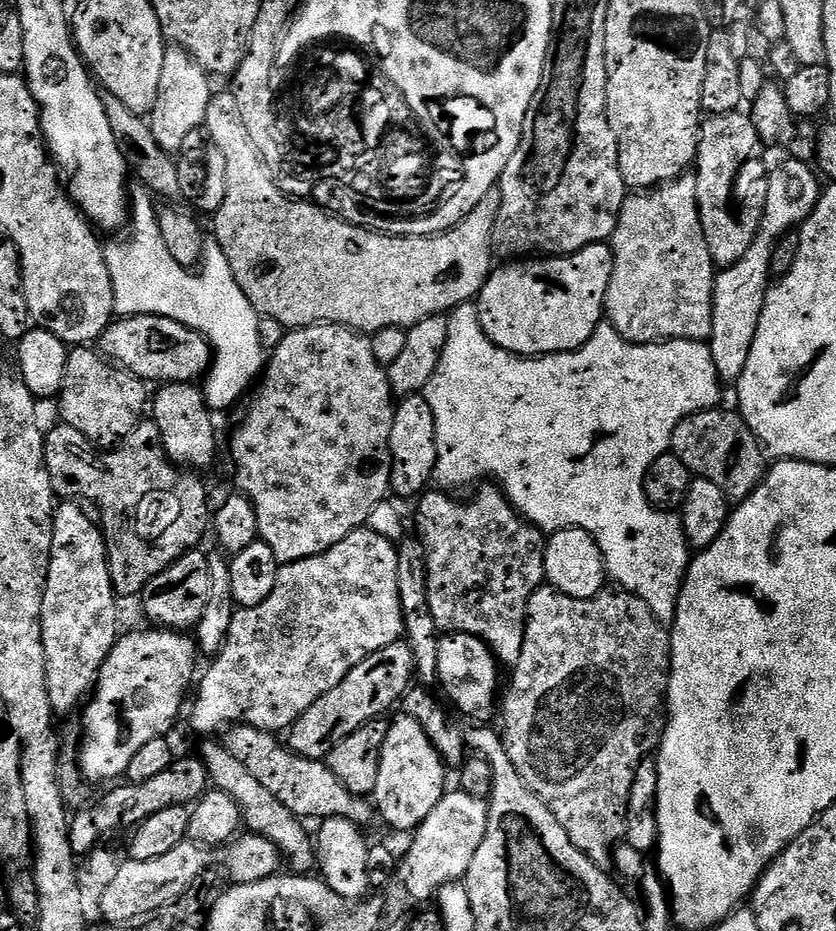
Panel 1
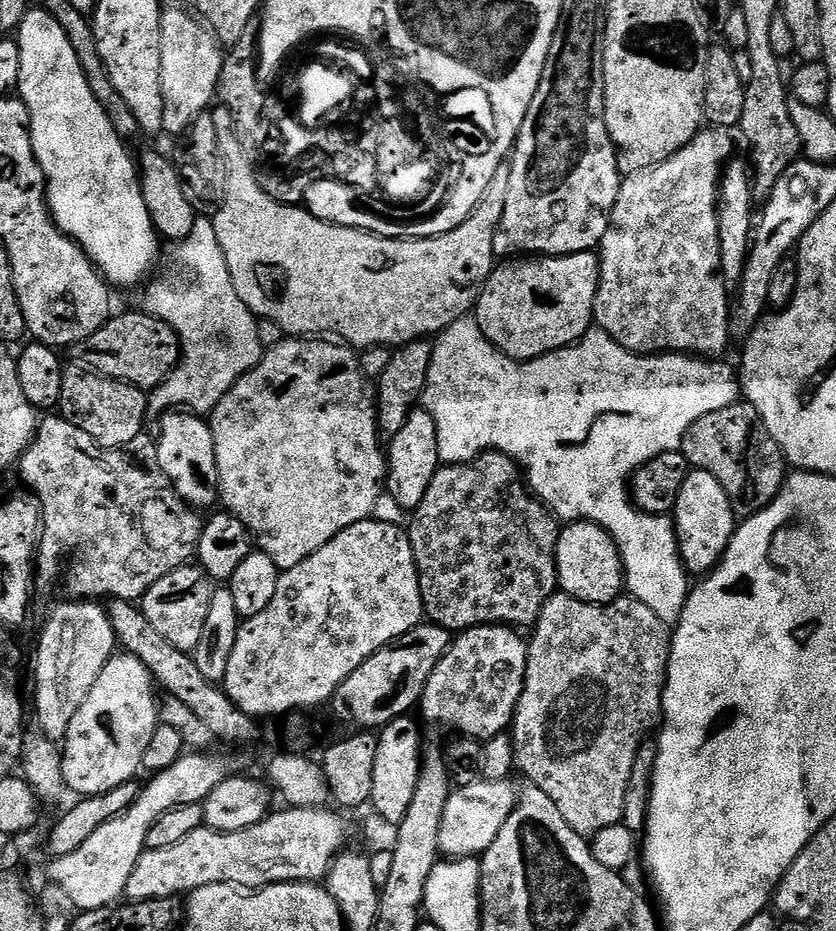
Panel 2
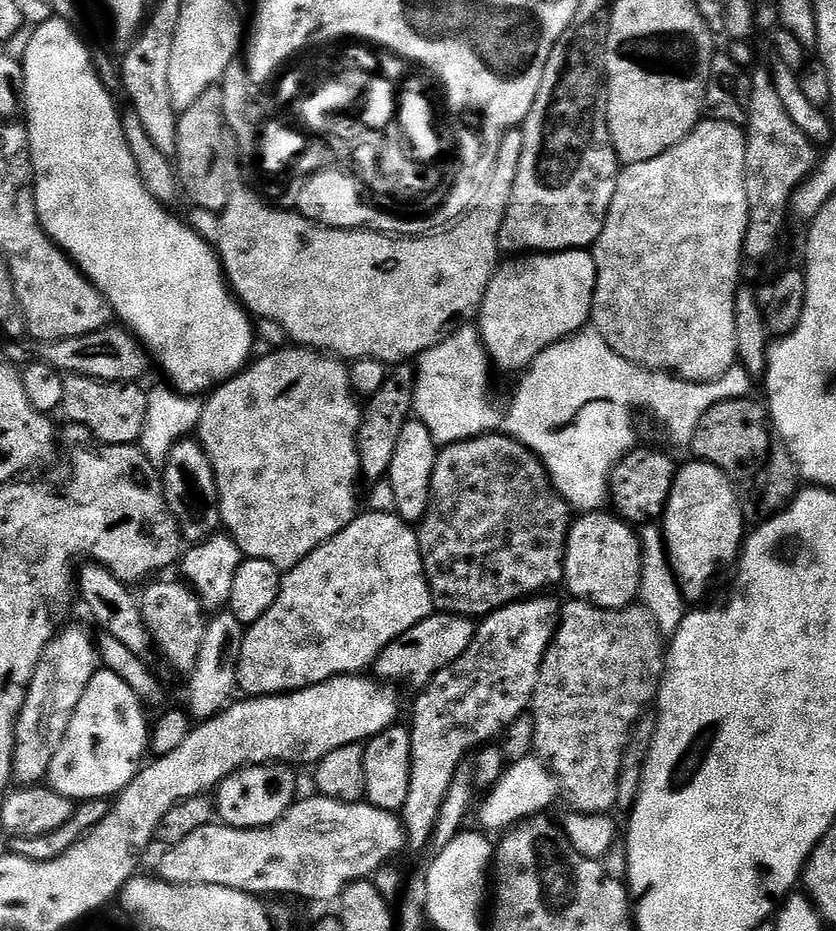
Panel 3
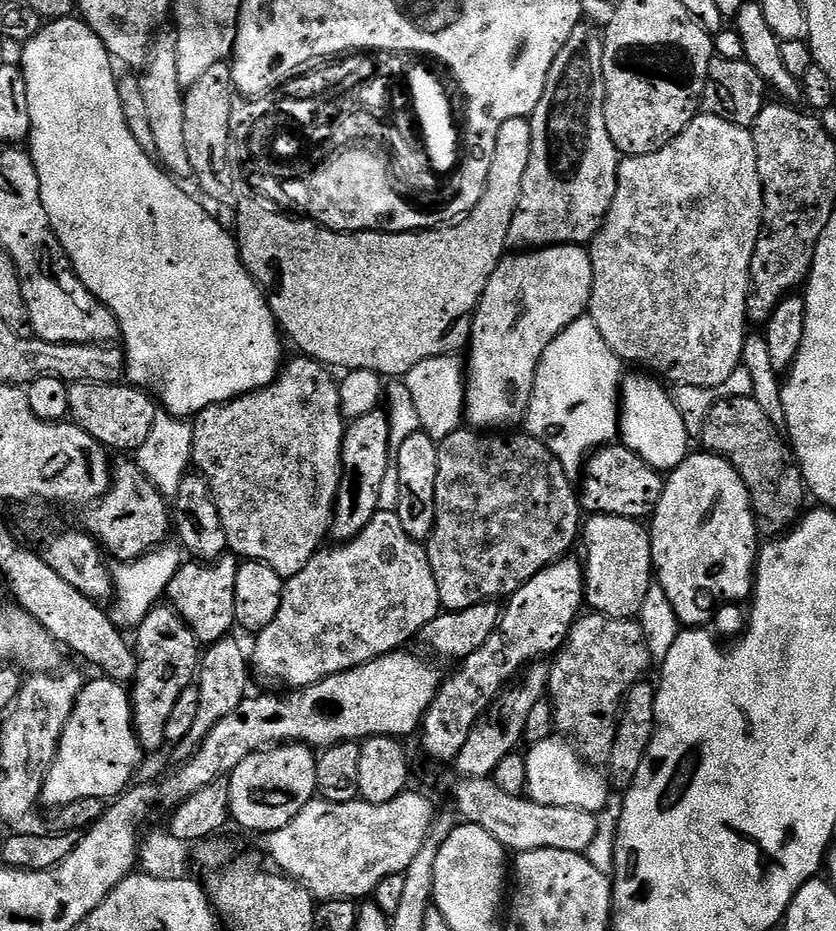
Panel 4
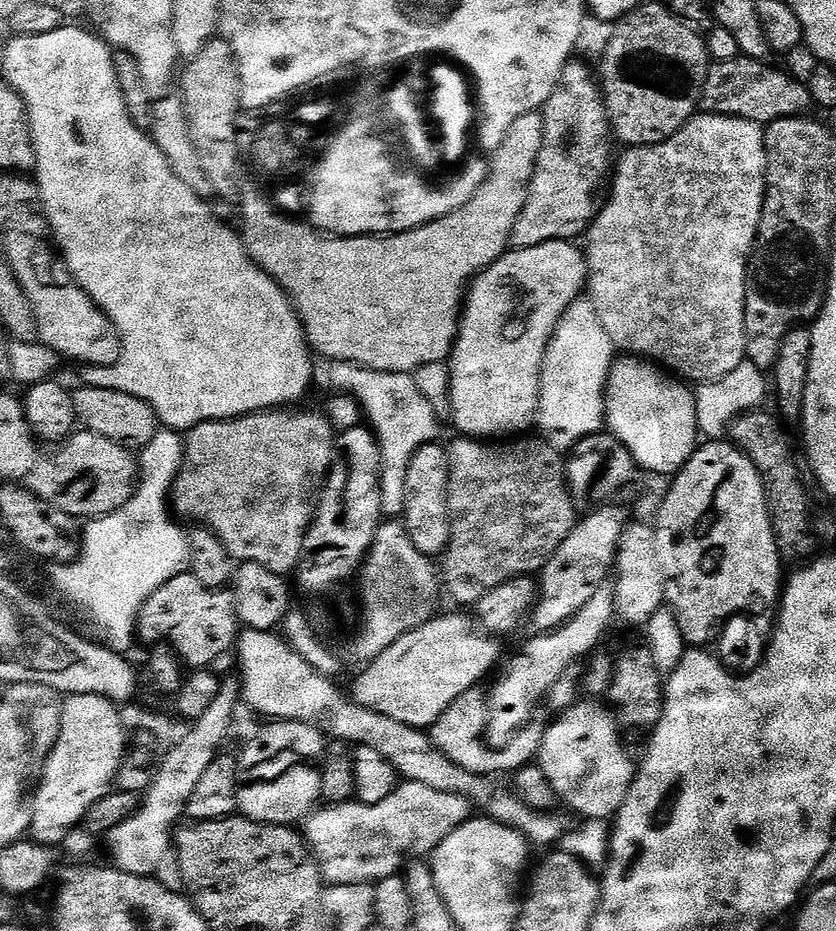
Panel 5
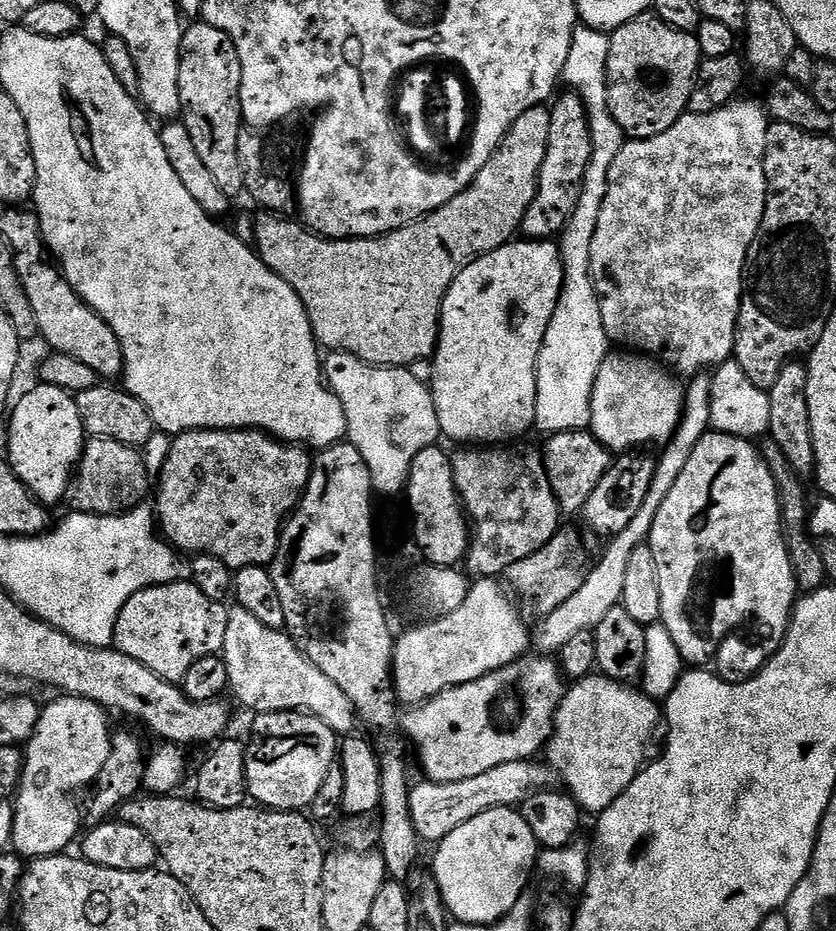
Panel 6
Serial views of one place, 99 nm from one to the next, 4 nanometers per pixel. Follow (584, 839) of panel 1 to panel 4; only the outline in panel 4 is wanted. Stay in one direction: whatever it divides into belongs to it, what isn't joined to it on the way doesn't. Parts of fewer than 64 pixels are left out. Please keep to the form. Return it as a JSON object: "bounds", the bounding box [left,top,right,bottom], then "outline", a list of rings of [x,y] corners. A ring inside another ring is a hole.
{"bounds":[546,615,654,761],"outline":[[[581,615],[568,631],[563,648],[555,653],[552,662],[548,668],[546,696],[552,703],[555,731],[571,741],[585,761],[607,761],[614,746],[616,727],[620,724],[624,697],[647,677],[644,675],[648,667],[654,664],[642,626],[635,619]]]}

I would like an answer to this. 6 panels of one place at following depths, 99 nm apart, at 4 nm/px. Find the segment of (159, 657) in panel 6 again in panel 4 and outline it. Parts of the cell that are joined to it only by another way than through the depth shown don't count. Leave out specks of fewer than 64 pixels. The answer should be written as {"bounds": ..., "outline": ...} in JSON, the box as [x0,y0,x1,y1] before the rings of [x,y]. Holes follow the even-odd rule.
{"bounds":[166,554,241,645],"outline":[[[225,554],[219,560],[211,562],[184,562],[174,574],[166,593],[166,600],[177,614],[192,627],[193,634],[201,645],[216,644],[229,635],[231,628],[237,627],[234,614],[234,582],[238,582],[238,570],[241,561],[235,555]]]}

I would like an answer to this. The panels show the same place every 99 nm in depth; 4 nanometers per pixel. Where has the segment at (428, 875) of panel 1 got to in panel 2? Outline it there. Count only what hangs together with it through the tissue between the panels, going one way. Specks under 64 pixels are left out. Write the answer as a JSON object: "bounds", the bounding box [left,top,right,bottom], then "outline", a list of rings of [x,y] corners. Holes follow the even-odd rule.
{"bounds":[440,780,518,858],"outline":[[[484,780],[474,786],[456,788],[446,802],[446,814],[442,816],[440,851],[448,858],[479,857],[498,838],[498,830],[506,826],[506,818],[516,809],[518,788],[508,780]]]}

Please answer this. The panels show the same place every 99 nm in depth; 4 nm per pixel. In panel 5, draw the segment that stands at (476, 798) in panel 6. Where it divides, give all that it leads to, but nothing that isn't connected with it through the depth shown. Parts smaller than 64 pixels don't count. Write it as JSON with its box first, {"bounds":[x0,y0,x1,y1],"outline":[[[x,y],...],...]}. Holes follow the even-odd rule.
{"bounds":[302,780,474,885],"outline":[[[404,780],[403,782],[397,783],[396,788],[390,794],[390,798],[382,798],[382,802],[378,802],[377,804],[349,802],[347,804],[324,806],[319,810],[313,811],[311,815],[303,821],[302,835],[307,843],[308,849],[310,849],[313,856],[316,858],[316,864],[320,867],[320,873],[323,874],[325,881],[327,881],[329,885],[363,884],[365,882],[384,880],[388,876],[397,875],[397,873],[405,867],[406,861],[409,859],[407,856],[410,855],[411,852],[416,855],[413,856],[416,858],[427,857],[429,854],[435,852],[436,847],[439,846],[441,842],[448,837],[448,835],[450,835],[454,830],[458,830],[458,826],[462,826],[468,820],[473,819],[473,816],[474,805],[472,801],[466,799],[466,797],[459,796],[458,794],[450,794],[449,792],[443,792],[442,790],[430,790],[430,786],[422,786],[422,782],[410,782],[409,780]]]}

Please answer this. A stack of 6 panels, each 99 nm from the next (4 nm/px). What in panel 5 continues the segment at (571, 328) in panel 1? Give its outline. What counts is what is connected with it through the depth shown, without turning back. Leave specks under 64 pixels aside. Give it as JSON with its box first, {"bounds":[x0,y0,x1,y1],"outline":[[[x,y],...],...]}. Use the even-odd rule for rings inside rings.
{"bounds":[446,240,588,438],"outline":[[[551,240],[550,242],[542,242],[542,246],[512,248],[500,256],[498,262],[491,264],[485,272],[479,272],[476,279],[471,281],[462,305],[460,330],[456,334],[456,345],[452,347],[450,357],[452,372],[450,368],[450,375],[446,380],[446,400],[449,405],[452,403],[452,424],[457,428],[457,433],[473,438],[508,438],[513,434],[527,433],[531,429],[528,427],[533,427],[536,424],[536,414],[540,406],[540,371],[548,343],[552,341],[552,335],[562,318],[562,314],[566,314],[566,310],[574,301],[581,299],[588,283],[588,258],[581,249],[579,252],[575,248],[576,246],[575,243],[567,240]]]}

